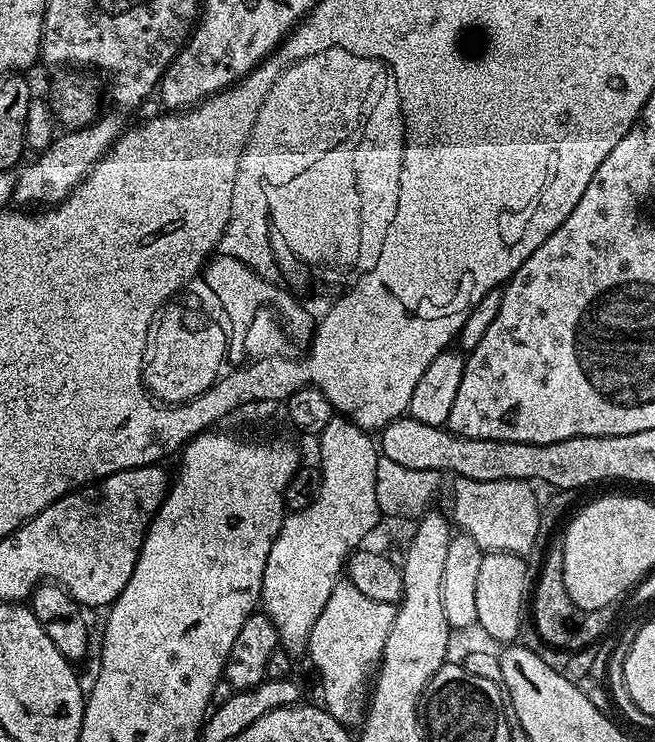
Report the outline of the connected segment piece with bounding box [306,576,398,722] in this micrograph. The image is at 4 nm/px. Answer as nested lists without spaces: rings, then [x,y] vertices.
[[[348,577],[337,580],[325,609],[314,622],[306,653],[320,674],[323,707],[334,719],[349,722],[355,718],[358,708],[355,697],[370,668],[374,668],[383,656],[397,610],[397,605],[375,602],[366,594],[359,593]]]

